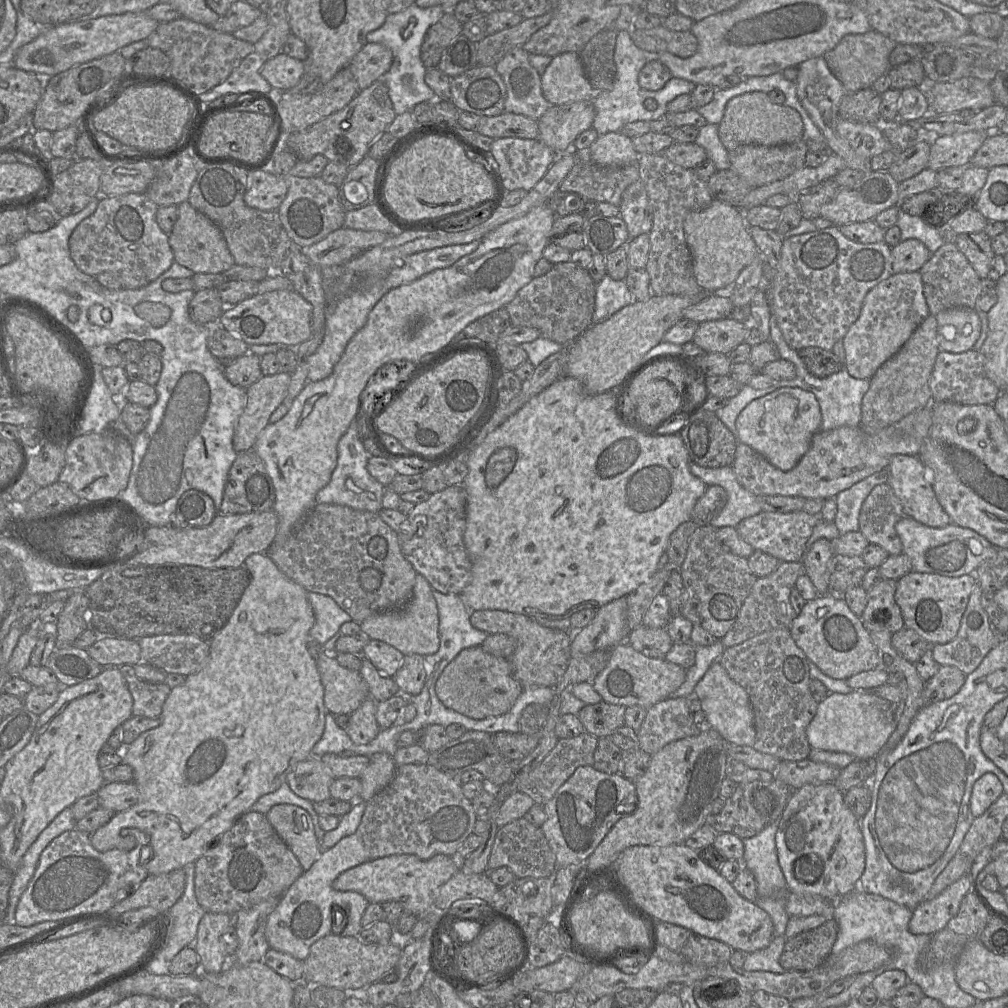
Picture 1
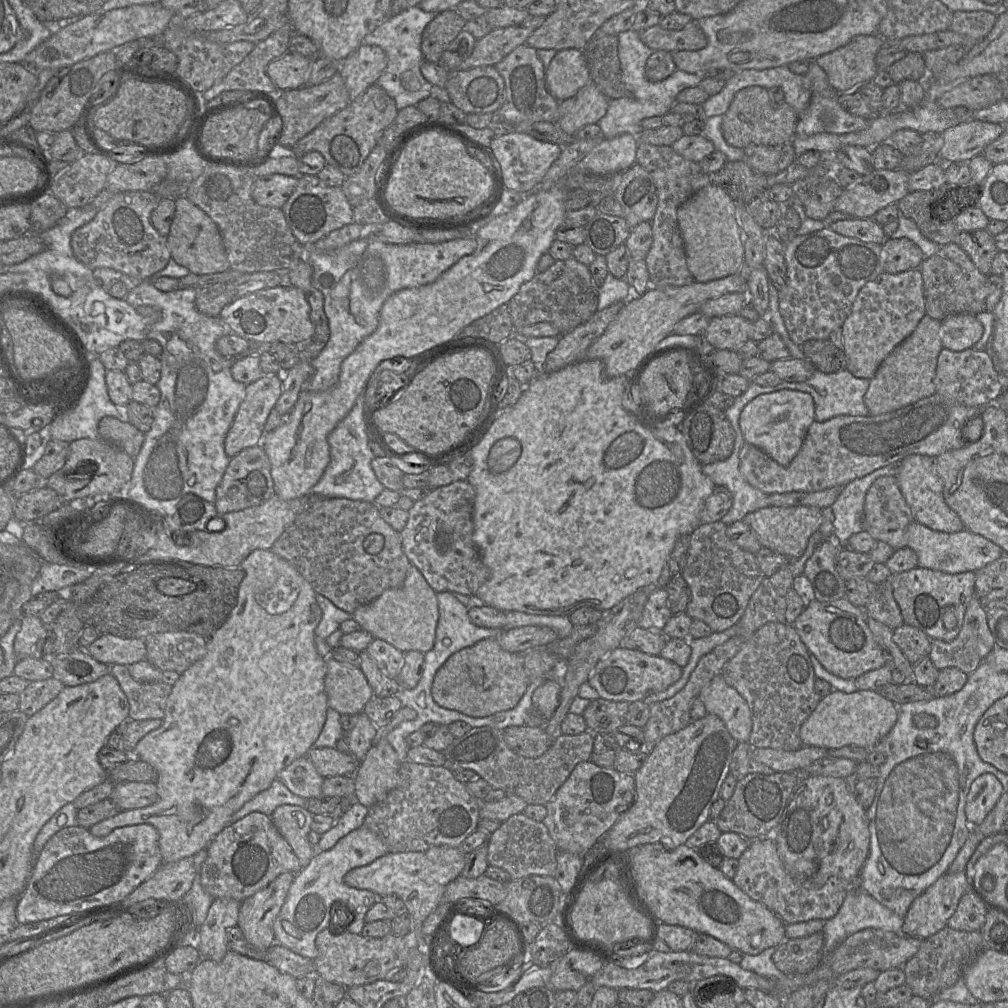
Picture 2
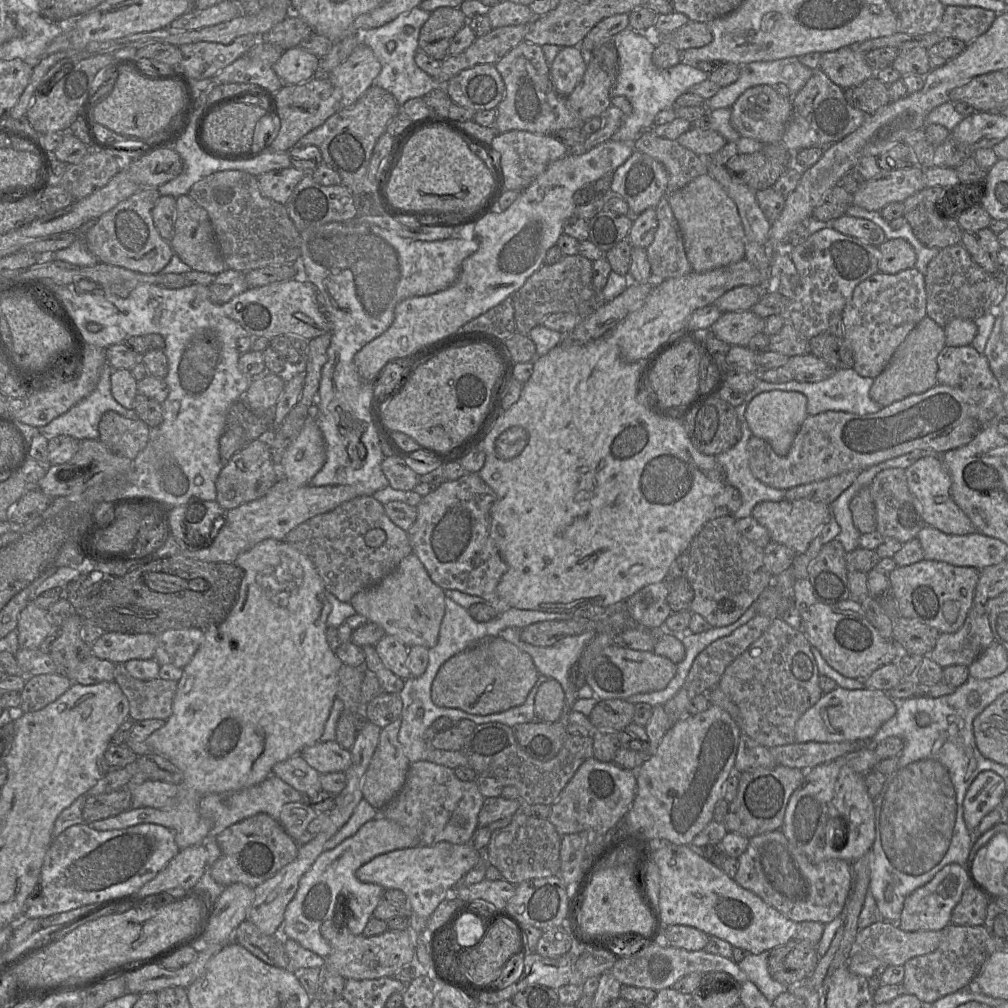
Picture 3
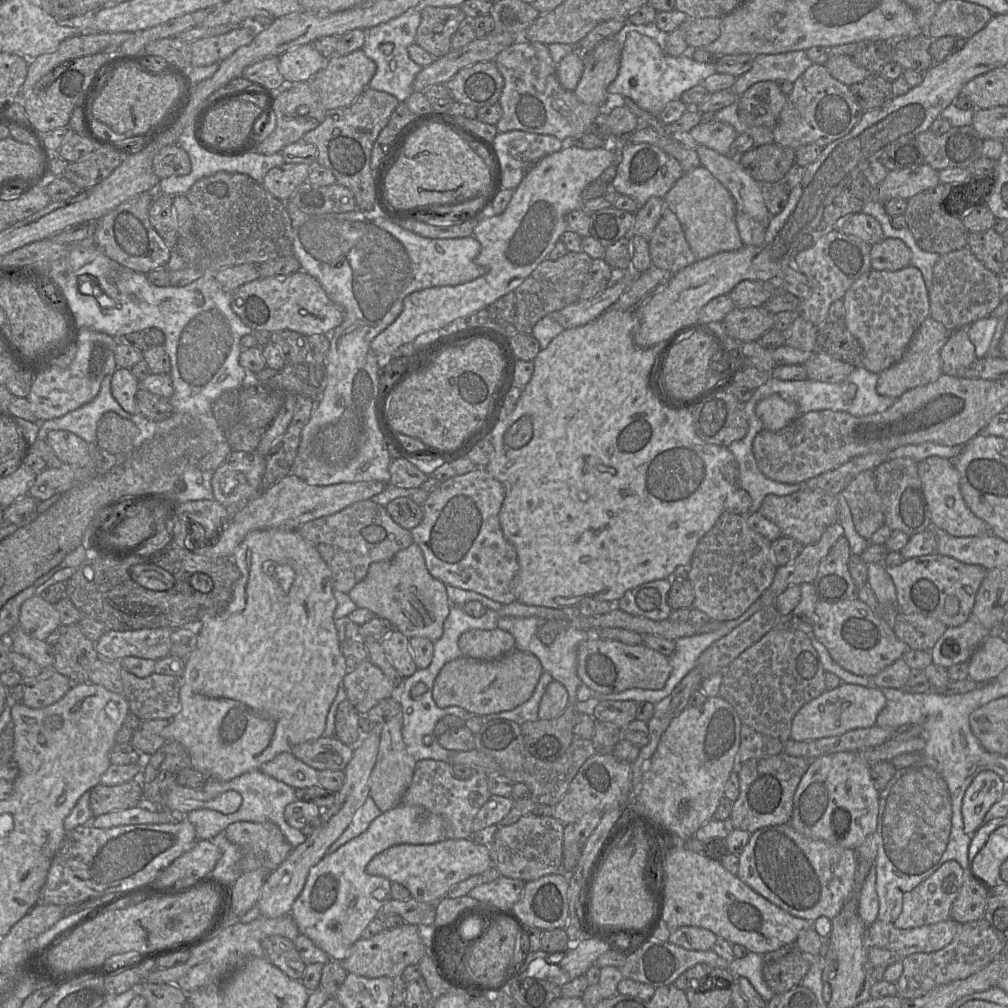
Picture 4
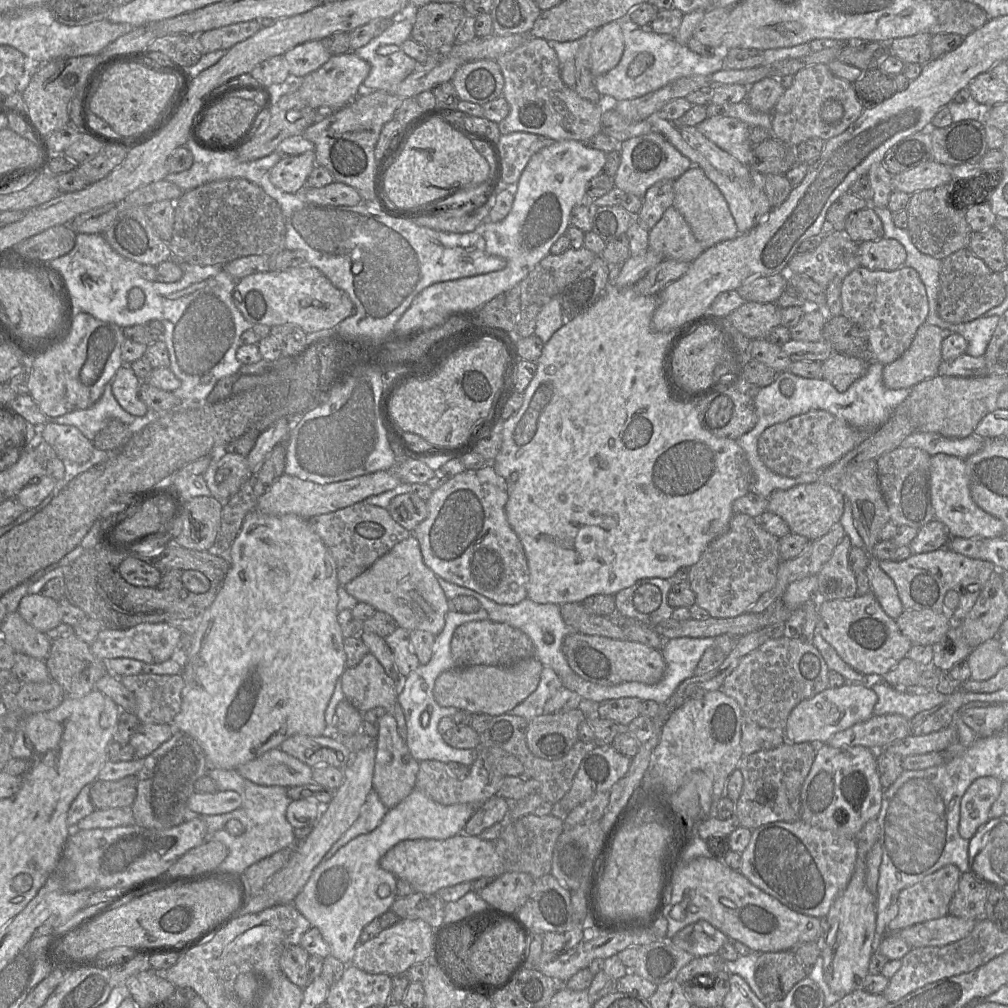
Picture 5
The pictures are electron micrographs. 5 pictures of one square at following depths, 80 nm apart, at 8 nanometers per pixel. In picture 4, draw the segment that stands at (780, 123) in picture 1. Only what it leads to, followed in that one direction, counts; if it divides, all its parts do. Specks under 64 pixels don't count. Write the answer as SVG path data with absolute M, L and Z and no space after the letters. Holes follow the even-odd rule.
M761 81L753 84L738 99L738 115L750 126L774 129L787 101L777 82Z

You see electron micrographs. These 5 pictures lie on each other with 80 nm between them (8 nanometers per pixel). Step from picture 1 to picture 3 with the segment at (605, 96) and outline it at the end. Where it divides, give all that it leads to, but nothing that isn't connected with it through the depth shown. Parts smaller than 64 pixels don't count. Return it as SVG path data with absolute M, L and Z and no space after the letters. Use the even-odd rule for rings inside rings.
M628 27L616 35L619 55L619 73L612 86L613 96L624 96L632 104L632 113L625 117L625 122L612 136L616 142L634 143L646 130L652 129L658 113L676 106L676 100L690 88L709 78L709 73L697 67L678 63L670 68L661 69L652 62L656 48L654 36L647 38Z

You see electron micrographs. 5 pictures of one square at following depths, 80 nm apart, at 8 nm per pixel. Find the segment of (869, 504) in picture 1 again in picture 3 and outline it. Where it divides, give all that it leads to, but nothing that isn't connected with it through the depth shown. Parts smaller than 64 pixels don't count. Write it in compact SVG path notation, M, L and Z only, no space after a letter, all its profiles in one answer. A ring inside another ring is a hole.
M890 468L879 472L870 485L870 493L876 510L876 531L902 544L917 537L925 522L921 505L909 490L905 469Z

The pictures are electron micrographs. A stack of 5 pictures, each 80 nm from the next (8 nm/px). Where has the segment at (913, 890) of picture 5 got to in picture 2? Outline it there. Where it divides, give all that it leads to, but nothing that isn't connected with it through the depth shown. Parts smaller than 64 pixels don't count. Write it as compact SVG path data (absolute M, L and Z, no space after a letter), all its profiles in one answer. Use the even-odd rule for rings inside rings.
M964 871L943 874L910 905L902 925L904 934L925 940L945 928L968 889L972 888Z

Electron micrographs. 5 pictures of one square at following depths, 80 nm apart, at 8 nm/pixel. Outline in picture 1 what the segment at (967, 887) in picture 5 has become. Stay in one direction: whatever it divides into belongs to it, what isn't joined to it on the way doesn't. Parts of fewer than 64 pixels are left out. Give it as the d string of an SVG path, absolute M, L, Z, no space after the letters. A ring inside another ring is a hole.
M970 891L963 897L958 913L949 920L946 928L971 939L978 939L989 917L987 908L976 891Z

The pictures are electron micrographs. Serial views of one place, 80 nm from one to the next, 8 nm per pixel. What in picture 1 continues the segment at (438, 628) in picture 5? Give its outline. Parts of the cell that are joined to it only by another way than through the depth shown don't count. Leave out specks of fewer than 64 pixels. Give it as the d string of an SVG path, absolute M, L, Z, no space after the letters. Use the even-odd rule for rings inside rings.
M417 573L413 597L406 606L398 610L375 614L360 623L361 631L370 639L384 641L404 655L419 654L427 656L439 649L439 615L433 588L427 579Z

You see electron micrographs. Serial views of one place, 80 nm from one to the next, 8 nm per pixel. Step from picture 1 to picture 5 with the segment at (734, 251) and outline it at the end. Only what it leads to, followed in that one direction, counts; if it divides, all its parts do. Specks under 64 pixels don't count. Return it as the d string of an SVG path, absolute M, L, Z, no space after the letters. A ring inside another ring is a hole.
M691 166L674 181L673 189L673 207L683 216L695 238L706 249L720 242L735 239L739 235L725 197L701 168Z

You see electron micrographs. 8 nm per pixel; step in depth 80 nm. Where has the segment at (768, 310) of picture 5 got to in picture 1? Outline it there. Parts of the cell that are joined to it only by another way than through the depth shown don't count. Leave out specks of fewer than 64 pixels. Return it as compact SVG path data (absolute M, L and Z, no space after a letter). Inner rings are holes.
M732 318L700 323L693 337L693 343L706 353L728 355L745 342L749 327Z

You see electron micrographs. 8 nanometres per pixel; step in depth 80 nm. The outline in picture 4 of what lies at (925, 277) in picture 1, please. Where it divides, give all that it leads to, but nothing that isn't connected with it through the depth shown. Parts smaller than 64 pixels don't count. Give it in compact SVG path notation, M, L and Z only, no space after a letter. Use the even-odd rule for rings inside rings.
M968 247L940 256L933 269L928 296L930 316L949 332L966 329L975 321L989 316L1003 300L998 275L988 270Z

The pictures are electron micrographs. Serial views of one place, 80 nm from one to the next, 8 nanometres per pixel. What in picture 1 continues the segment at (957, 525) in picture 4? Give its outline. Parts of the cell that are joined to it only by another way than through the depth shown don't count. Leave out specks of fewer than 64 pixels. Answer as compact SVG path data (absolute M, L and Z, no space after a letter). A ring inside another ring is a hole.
M895 455L886 469L889 474L887 483L899 500L905 516L931 528L944 528L951 524L950 517L936 498L928 471L918 456Z

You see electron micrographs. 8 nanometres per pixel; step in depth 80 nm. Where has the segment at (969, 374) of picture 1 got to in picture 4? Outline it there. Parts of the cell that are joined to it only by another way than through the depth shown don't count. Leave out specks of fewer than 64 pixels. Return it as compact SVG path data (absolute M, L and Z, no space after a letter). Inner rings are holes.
M966 329L949 333L949 338L940 351L940 358L942 373L948 376L959 377L959 372L972 365L977 358Z

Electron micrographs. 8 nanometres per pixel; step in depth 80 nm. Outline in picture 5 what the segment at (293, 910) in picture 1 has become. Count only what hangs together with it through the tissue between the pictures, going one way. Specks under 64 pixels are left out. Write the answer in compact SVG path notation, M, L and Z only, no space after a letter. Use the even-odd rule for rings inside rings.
M414 788L399 804L388 810L381 823L372 832L355 837L341 847L329 860L320 863L314 869L302 891L294 899L294 906L310 922L312 927L320 931L323 939L330 947L331 955L344 964L350 964L359 944L363 928L383 913L389 911L397 898L396 884L398 878L380 867L379 861L382 856L403 840L441 840L463 833L467 821L476 809L478 808L468 804L439 804L424 792ZM381 884L388 884L390 887L390 893L385 898L381 898L377 894L378 886Z

